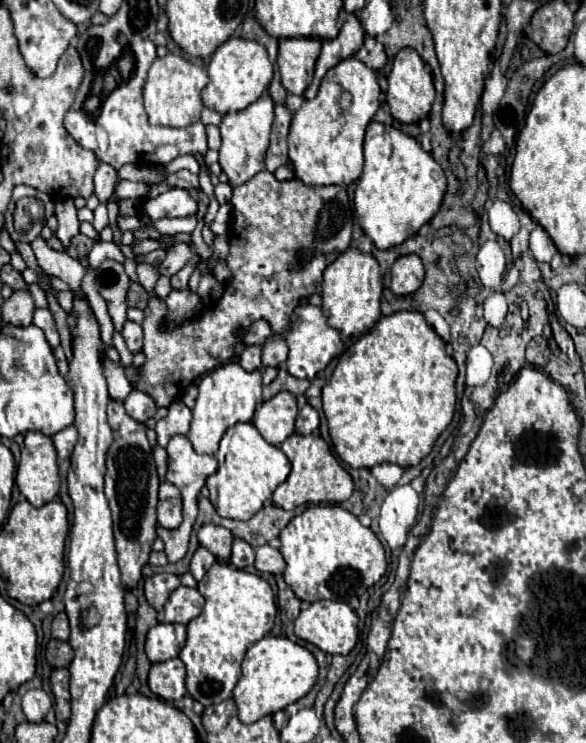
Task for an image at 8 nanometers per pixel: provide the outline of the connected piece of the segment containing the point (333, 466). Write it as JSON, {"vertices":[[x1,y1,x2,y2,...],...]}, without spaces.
{"vertices":[[290,435,280,445,280,449,290,459,292,471,290,471,288,479,282,485,278,485,278,489,274,491,274,495,272,495,274,505,290,511,290,509,296,509,296,507,308,505,308,503,342,503,342,501,350,499,350,495,354,491,354,483,352,483,350,475,346,473,346,469,330,453,330,447,326,445,326,441,322,437]]}

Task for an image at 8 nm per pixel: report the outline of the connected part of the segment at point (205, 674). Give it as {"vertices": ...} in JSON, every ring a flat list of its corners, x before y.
{"vertices":[[214,563,198,583,206,605,202,613,188,623,186,645,180,659,186,665,186,689,204,707,218,705,232,697,232,689,240,679,240,663,246,651,270,633,276,619,276,601,270,585,254,575,232,565]]}

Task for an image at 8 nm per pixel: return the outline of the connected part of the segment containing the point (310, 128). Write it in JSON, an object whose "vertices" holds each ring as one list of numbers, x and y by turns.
{"vertices":[[348,57,332,67,314,99,294,113,288,133,288,155,296,177,308,187,348,185,362,175,362,141,368,123,380,107,380,85,376,73,356,57]]}

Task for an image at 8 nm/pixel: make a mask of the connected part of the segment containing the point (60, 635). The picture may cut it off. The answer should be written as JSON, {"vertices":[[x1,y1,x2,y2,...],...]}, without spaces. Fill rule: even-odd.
{"vertices":[[58,613,52,621,52,637,54,639,60,639,60,641,68,641,68,635,70,635,70,627,68,627,68,617,66,613]]}

